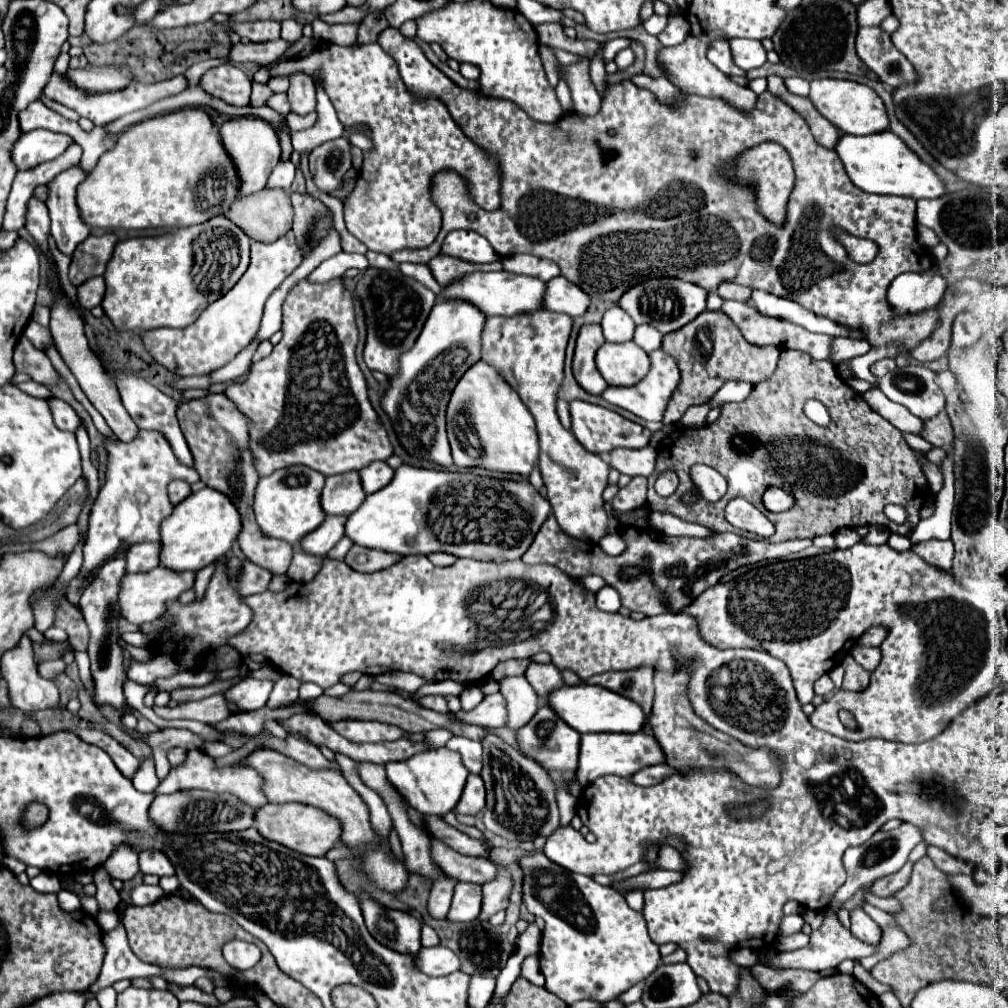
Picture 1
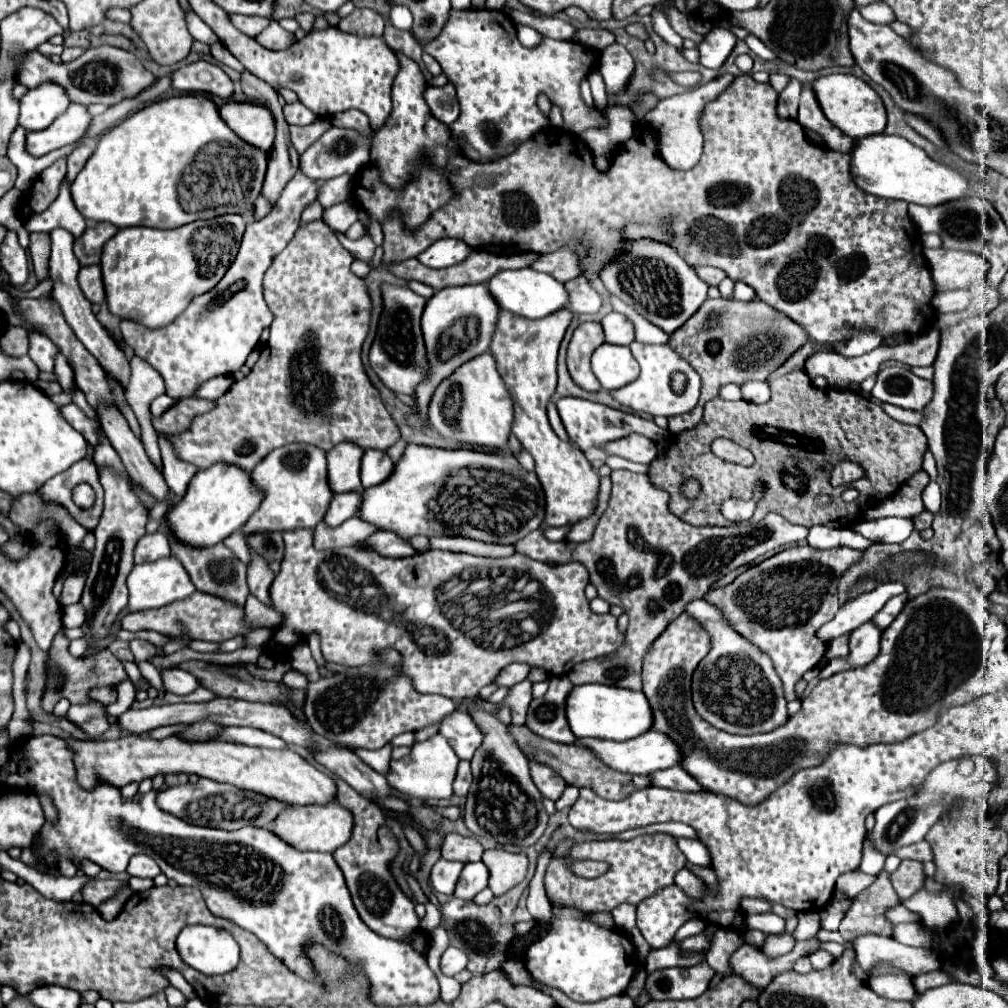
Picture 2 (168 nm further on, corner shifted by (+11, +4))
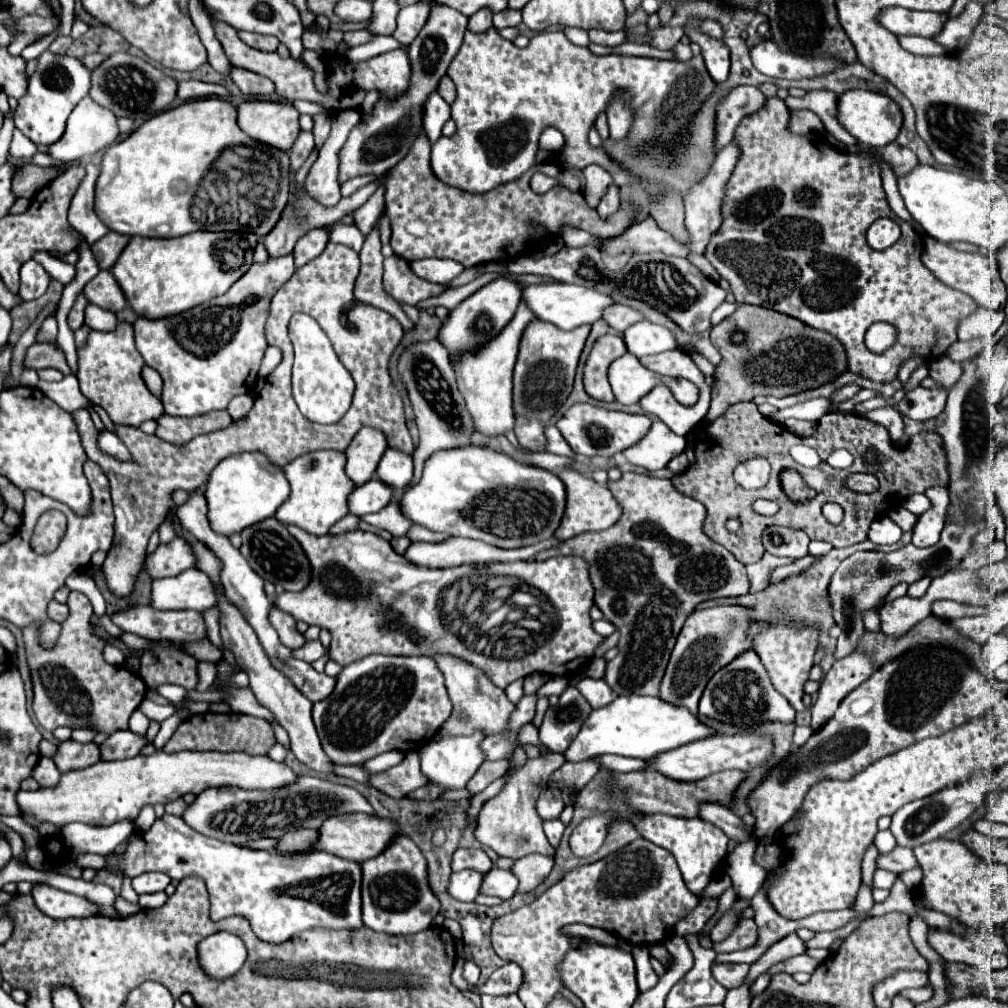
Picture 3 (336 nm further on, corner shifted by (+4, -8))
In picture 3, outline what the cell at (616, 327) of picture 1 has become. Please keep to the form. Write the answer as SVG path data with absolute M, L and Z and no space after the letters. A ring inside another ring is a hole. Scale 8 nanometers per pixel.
M646 320L636 322L624 330L624 344L626 350L638 358L676 348L676 340L666 328Z

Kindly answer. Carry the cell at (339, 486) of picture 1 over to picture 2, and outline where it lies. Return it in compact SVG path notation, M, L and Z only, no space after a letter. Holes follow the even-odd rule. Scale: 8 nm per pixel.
M341 442L327 452L329 484L335 494L361 488L359 468L361 468L363 452L365 450L353 442Z

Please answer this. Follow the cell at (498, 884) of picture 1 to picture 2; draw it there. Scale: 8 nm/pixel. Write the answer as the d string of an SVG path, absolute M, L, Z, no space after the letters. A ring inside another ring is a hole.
M485 850L483 862L489 868L489 888L495 896L501 896L523 882L529 866L525 854L511 854L503 850Z

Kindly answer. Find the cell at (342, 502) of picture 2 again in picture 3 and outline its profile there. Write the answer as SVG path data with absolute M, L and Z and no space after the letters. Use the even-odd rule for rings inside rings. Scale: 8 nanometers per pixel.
M372 478L368 484L354 488L354 492L348 498L348 512L362 518L366 514L382 510L390 500L394 492L386 484L380 484L380 480Z

